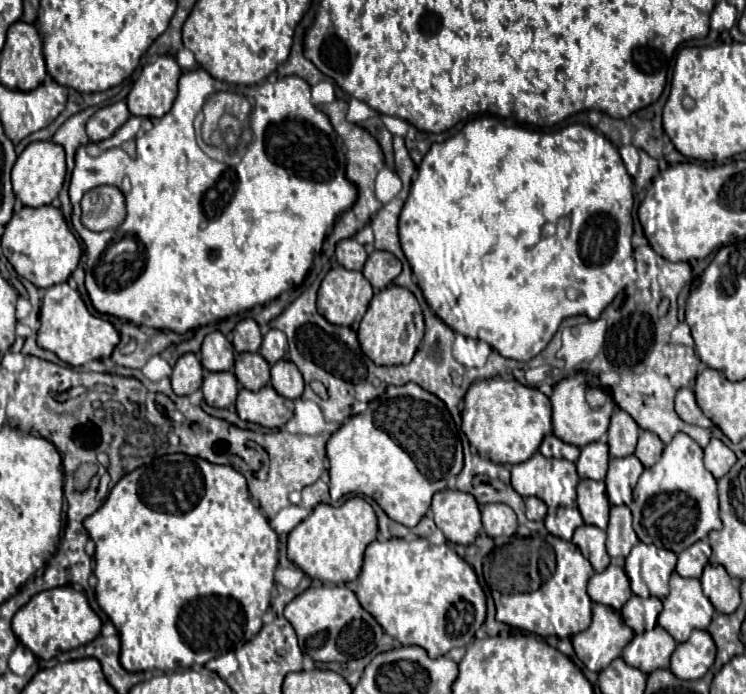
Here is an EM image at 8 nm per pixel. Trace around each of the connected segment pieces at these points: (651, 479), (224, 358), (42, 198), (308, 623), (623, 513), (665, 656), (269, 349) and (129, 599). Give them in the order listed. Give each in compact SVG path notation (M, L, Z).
M676 433L664 447L658 463L644 469L640 485L632 491L634 503L642 509L642 527L650 535L650 541L662 549L674 551L676 555L696 541L704 541L710 531L722 529L722 521L718 517L716 479L704 467L702 455L700 445L692 437Z
M220 331L206 335L202 343L202 367L208 371L230 371L232 365L234 365L232 343Z
M34 141L20 153L20 157L16 159L16 163L12 167L14 195L16 195L16 199L22 201L22 205L28 205L28 207L50 205L58 197L58 193L64 185L64 177L66 177L64 149L60 149L60 145L56 145L52 141Z
M311 585L286 605L284 617L294 627L300 649L314 661L324 663L346 663L350 659L360 659L376 647L384 633L378 621L362 609L356 595L348 587L340 585Z
M626 505L610 509L606 536L606 549L610 557L626 557L638 543L638 537L632 529L632 513Z
M654 627L640 637L638 653L632 653L632 641L624 647L622 659L630 665L640 669L642 673L652 673L656 669L666 669L670 665L670 655L676 649L676 641L670 637L668 631Z
M270 329L266 335L264 335L264 341L262 341L262 347L260 347L260 355L270 363L274 365L276 361L280 361L286 353L286 335L278 329Z
M184 453L164 455L154 459L152 467L138 467L132 473L124 475L110 491L104 505L92 515L84 519L84 527L90 539L96 545L94 553L94 575L96 575L96 601L100 609L110 617L114 627L120 633L120 663L126 671L174 671L180 665L204 665L206 661L218 657L220 653L234 651L236 647L250 641L262 627L262 615L270 607L270 597L274 589L274 569L278 565L279 538L276 531L270 527L268 519L260 513L256 505L252 505L246 479L242 473L232 469L230 465L216 465L200 457L190 457Z

